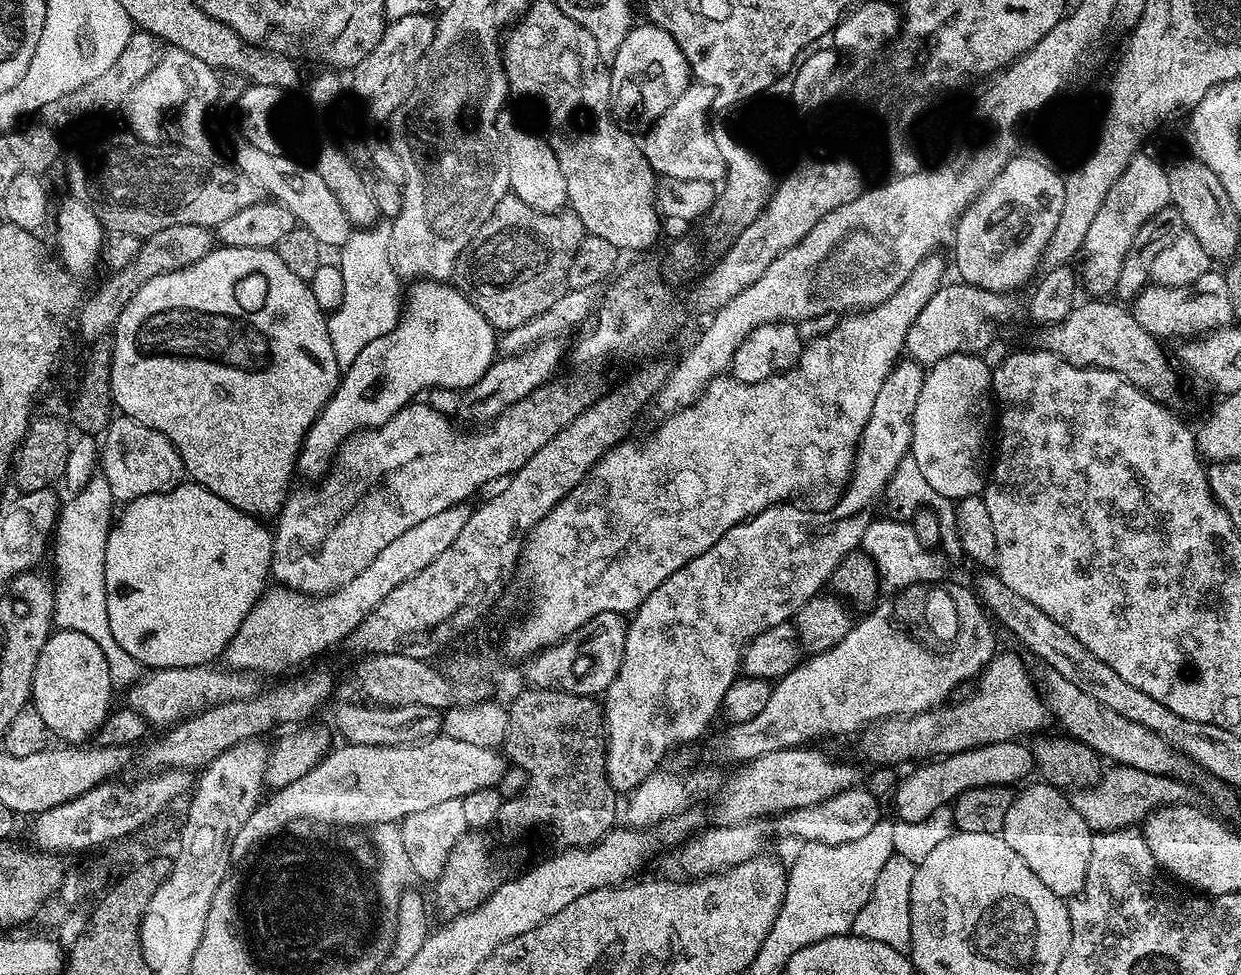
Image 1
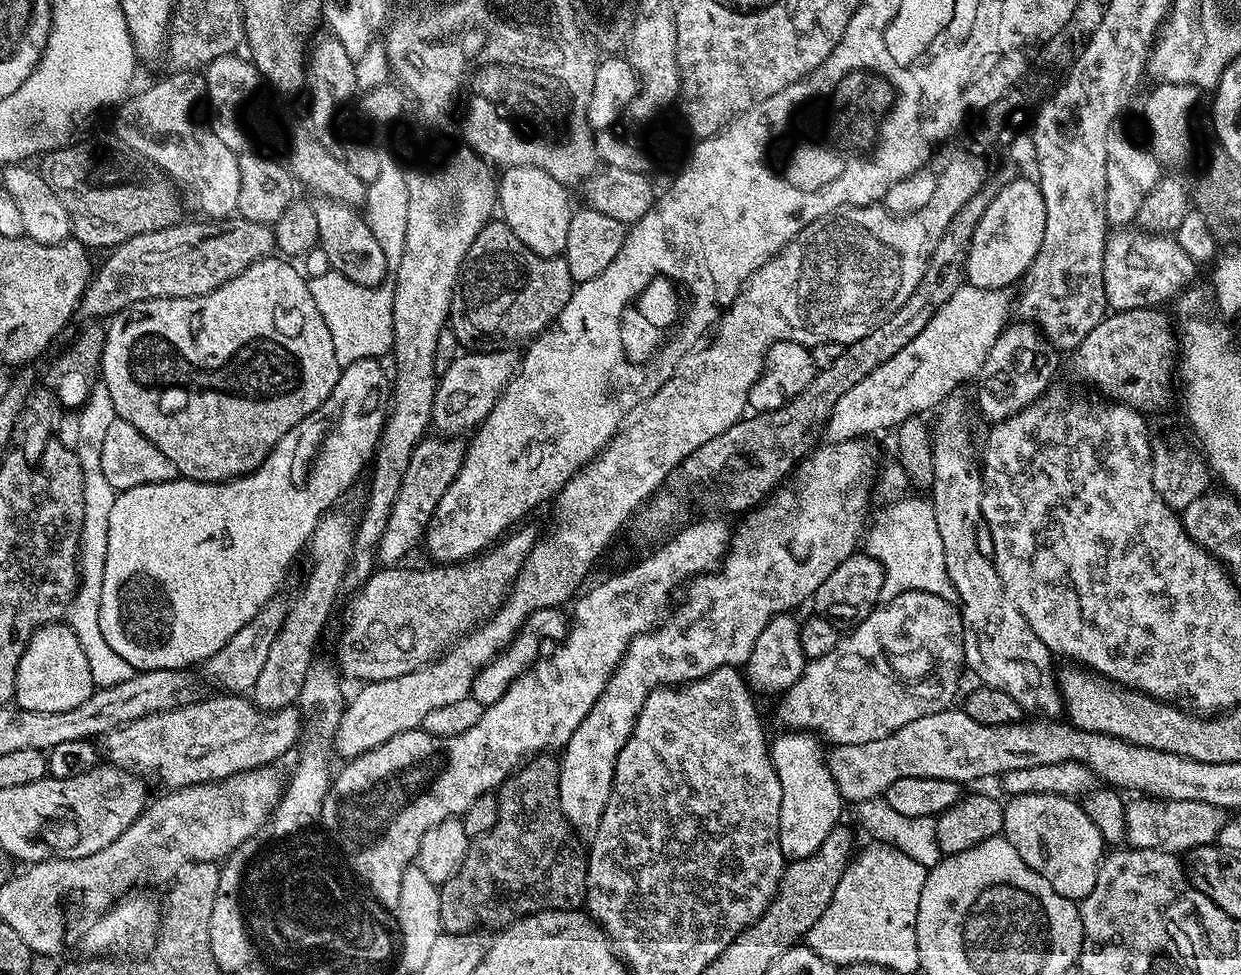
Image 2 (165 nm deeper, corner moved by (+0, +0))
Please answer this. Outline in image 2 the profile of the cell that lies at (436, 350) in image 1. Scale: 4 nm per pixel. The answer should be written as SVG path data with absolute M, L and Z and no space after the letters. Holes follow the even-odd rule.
M373 358L343 365L330 398L326 398L326 402L322 402L322 406L318 406L314 414L298 422L298 426L294 426L294 430L290 430L290 434L286 434L284 439L278 442L278 446L274 446L271 454L245 476L223 480L221 484L177 478L161 484L134 486L117 495L110 514L106 575L102 577L102 610L98 610L98 622L102 622L102 635L105 636L106 642L110 642L110 647L117 654L122 654L126 662L130 662L133 670L188 670L191 669L191 664L203 665L205 660L218 654L218 650L222 650L222 646L226 646L226 642L230 642L230 638L234 638L234 634L238 634L238 630L242 630L242 626L246 626L246 622L250 622L250 618L254 618L254 614L258 614L262 606L277 599L279 592L276 591L283 586L284 579L288 576L288 567L295 562L299 552L303 553L307 549L308 541L312 539L320 517L335 505L332 503L359 478L360 471L364 467L367 469L373 459L386 419L385 409L380 409L380 387L384 384L384 368L380 362L379 359Z

